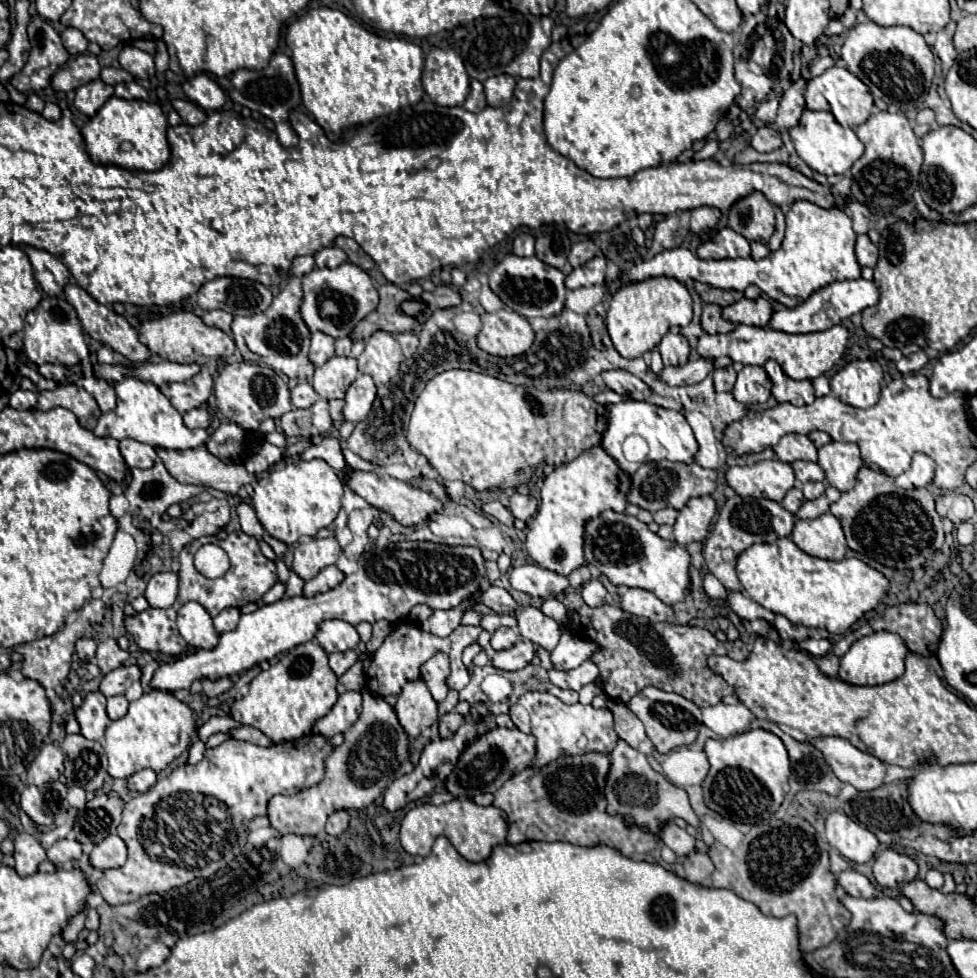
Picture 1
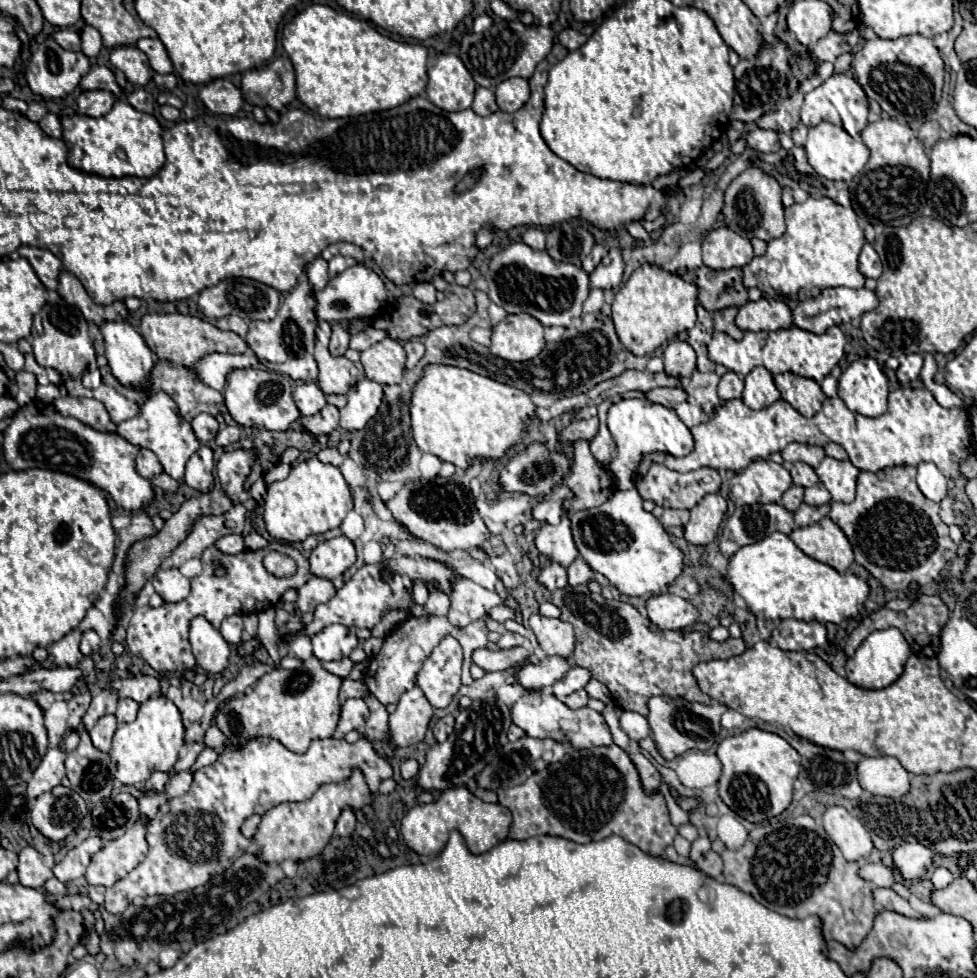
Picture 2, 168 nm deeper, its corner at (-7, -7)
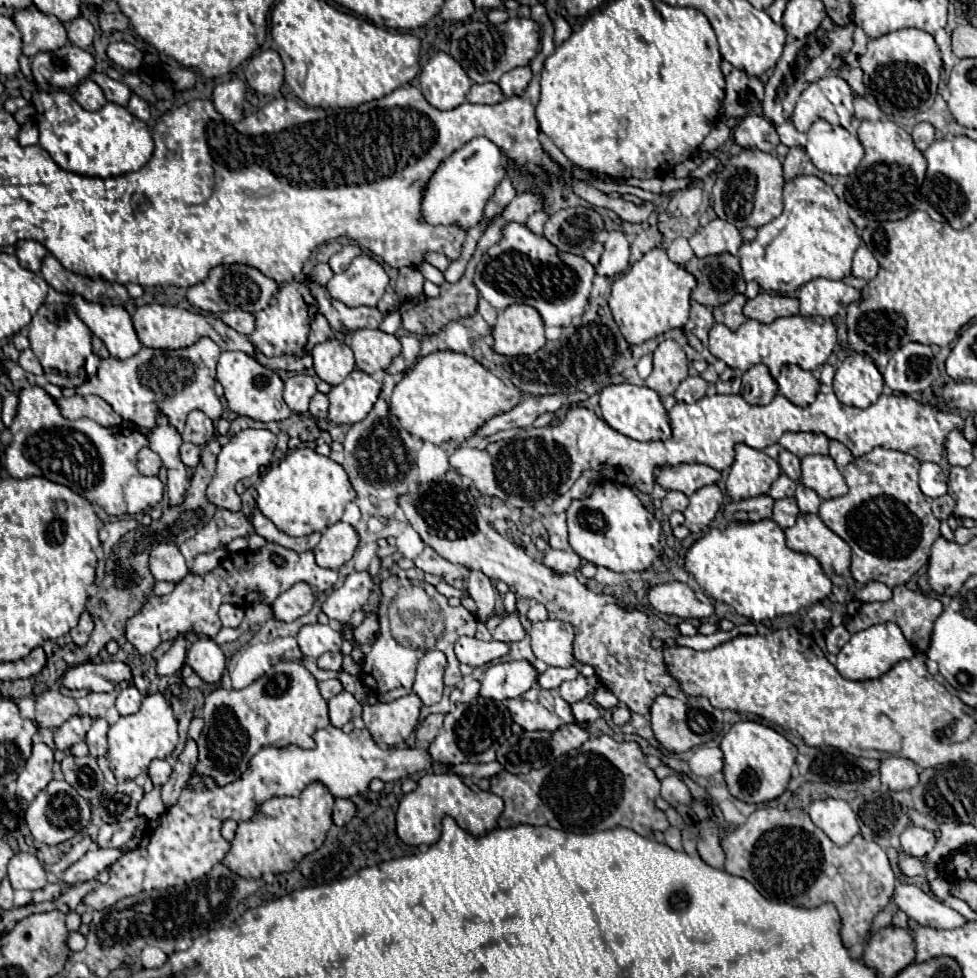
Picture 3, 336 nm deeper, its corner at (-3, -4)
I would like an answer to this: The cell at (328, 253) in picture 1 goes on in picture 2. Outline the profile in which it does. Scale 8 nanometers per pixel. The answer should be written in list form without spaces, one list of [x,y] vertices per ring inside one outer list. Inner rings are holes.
[[[334,256],[330,262],[328,262],[328,270],[330,270],[330,278],[332,276],[338,276],[340,272],[344,272],[346,268],[350,268],[350,266],[354,266],[356,264],[356,260],[354,258],[346,258],[346,256]]]

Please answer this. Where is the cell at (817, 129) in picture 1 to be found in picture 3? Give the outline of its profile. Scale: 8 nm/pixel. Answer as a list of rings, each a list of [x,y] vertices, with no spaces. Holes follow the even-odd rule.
[[[818,119],[806,133],[806,153],[812,163],[830,175],[850,175],[856,171],[864,157],[860,139],[844,127],[832,127],[828,121]]]

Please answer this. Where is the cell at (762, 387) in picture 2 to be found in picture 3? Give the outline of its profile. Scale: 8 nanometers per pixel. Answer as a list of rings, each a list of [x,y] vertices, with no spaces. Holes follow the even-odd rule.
[[[754,365],[742,377],[742,397],[750,405],[768,405],[778,393],[778,385],[772,379],[766,365]]]

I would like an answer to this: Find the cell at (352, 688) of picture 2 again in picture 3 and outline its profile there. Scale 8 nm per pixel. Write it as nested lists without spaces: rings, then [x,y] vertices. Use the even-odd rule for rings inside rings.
[[[328,679],[328,681],[320,681],[318,689],[320,689],[324,699],[330,699],[342,691],[342,683],[338,679]]]

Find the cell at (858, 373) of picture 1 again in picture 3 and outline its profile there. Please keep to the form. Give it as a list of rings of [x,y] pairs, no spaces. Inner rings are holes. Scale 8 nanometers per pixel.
[[[860,353],[846,357],[834,375],[834,393],[844,405],[864,409],[876,403],[882,387],[884,381],[874,361]]]

